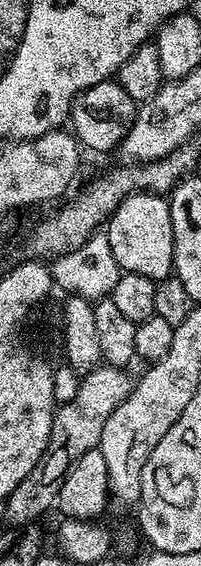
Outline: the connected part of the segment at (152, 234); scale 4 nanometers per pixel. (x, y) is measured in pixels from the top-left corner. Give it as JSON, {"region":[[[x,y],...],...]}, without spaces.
{"region":[[[133,192],[128,198],[124,198],[124,202],[120,202],[120,206],[111,214],[104,225],[104,231],[108,238],[108,246],[112,246],[112,254],[122,272],[144,274],[144,278],[155,282],[172,275],[174,270],[172,214],[170,213],[170,201],[165,195],[157,192]]]}

